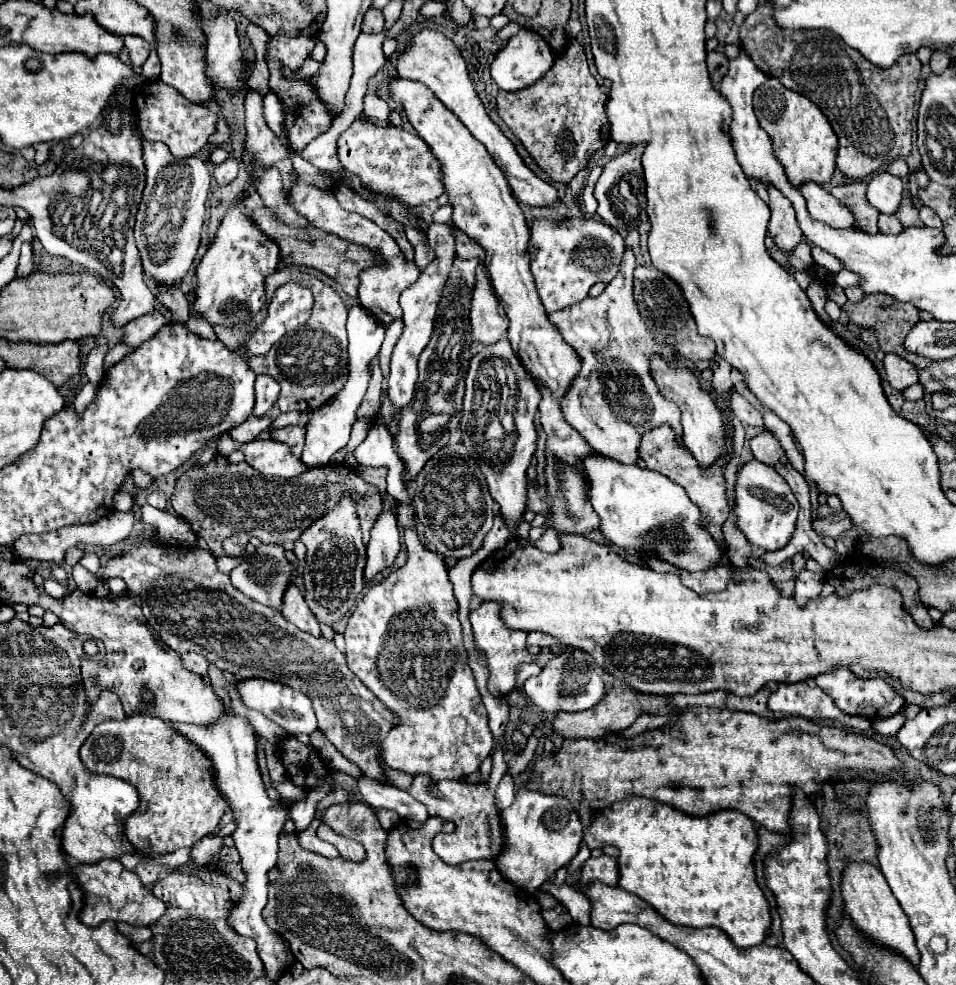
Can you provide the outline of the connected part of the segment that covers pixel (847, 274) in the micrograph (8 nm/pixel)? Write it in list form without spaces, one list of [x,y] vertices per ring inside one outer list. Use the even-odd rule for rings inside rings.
[[[840,270],[834,278],[834,282],[842,288],[848,288],[848,286],[860,286],[860,276],[856,272],[850,272],[850,270]]]

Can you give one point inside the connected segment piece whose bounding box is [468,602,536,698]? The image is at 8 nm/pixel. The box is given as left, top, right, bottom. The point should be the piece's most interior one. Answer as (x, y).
(504, 649)

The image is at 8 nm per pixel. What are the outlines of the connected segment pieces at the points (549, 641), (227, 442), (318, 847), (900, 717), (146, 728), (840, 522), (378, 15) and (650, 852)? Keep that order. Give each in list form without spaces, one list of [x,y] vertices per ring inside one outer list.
[[[532,632],[528,634],[528,644],[534,644],[534,646],[552,646],[556,644],[556,640],[548,634],[540,634],[540,632]]]
[[[226,433],[220,437],[216,449],[224,457],[228,457],[232,450],[242,450],[246,462],[252,468],[272,478],[292,478],[308,470],[308,466],[304,466],[300,458],[294,458],[290,454],[290,448],[286,444],[276,440],[252,440],[248,444],[238,444],[230,440]]]
[[[316,816],[314,822],[312,822],[304,832],[300,832],[300,836],[298,836],[300,846],[306,848],[306,850],[312,850],[312,852],[318,852],[318,854],[322,854],[322,856],[336,858],[336,856],[338,856],[336,848],[334,848],[332,844],[324,842],[324,840],[320,840],[320,838],[316,836],[316,828],[318,828],[318,824],[320,824],[320,820],[318,820],[318,816]]]
[[[898,712],[896,716],[888,716],[884,720],[876,720],[872,722],[872,726],[880,732],[880,734],[886,734],[886,736],[896,736],[896,732],[904,726],[906,722],[906,716],[902,712]]]
[[[128,716],[120,722],[104,722],[100,724],[80,748],[82,764],[94,774],[112,774],[130,782],[138,794],[140,804],[138,812],[132,816],[134,830],[124,830],[132,848],[142,856],[152,854],[170,854],[178,848],[192,848],[204,836],[210,836],[218,830],[222,814],[228,810],[226,800],[218,794],[212,782],[212,764],[210,760],[182,734],[172,730],[172,726],[154,716]]]
[[[844,510],[840,512],[834,512],[826,518],[818,518],[814,520],[814,530],[818,534],[826,534],[826,536],[840,536],[844,534],[846,530],[850,530],[854,524],[848,520],[848,514]]]
[[[370,8],[370,10],[366,12],[366,16],[364,16],[362,32],[378,34],[378,32],[382,32],[382,30],[384,30],[384,24],[386,24],[386,20],[384,20],[382,10],[374,10],[374,8]]]
[[[628,796],[628,800],[620,800],[608,808],[604,808],[594,820],[592,824],[584,830],[584,842],[586,846],[590,848],[590,844],[612,844],[620,850],[618,857],[619,866],[619,880],[618,886],[630,894],[636,894],[640,896],[644,902],[652,904],[652,908],[658,910],[658,914],[662,914],[666,920],[670,920],[672,924],[686,924],[686,926],[694,926],[694,928],[702,928],[702,926],[716,926],[720,930],[724,930],[732,942],[738,946],[738,948],[750,948],[750,946],[756,946],[760,944],[764,938],[766,938],[766,932],[770,928],[770,912],[768,912],[768,902],[764,898],[764,892],[762,888],[756,884],[756,878],[754,878],[754,864],[752,864],[752,856],[756,852],[756,828],[752,824],[752,820],[746,816],[746,814],[740,814],[736,810],[716,810],[708,816],[688,816],[684,812],[678,812],[676,808],[668,806],[668,804],[660,804],[660,802],[654,802],[654,800],[648,800],[648,798],[642,798],[642,796]]]

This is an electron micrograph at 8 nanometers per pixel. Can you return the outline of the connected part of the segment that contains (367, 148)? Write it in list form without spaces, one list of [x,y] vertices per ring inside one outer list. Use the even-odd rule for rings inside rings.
[[[354,122],[342,138],[338,138],[338,156],[348,172],[360,176],[360,180],[386,198],[404,202],[410,210],[436,200],[444,192],[440,178],[440,162],[416,134],[408,134],[392,124],[378,126],[374,122]]]

